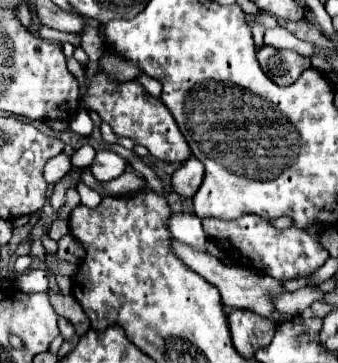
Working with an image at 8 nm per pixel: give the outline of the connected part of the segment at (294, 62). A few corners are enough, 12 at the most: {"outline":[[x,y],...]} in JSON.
{"outline":[[258,52],[264,74],[280,86],[294,84],[310,58],[278,52]]}

